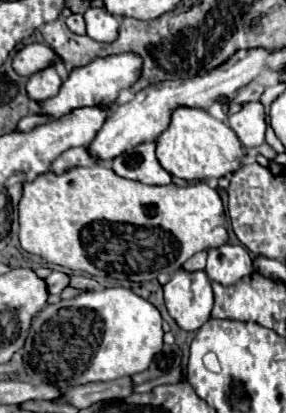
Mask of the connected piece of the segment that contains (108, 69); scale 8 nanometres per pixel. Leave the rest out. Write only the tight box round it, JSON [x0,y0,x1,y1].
[41,53,141,119]

